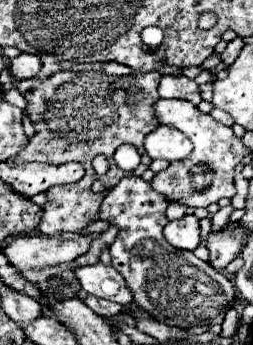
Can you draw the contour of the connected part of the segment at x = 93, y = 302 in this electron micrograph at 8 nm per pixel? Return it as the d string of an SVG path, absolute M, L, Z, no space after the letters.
M87 295L85 305L87 305L91 311L95 311L97 315L105 317L105 319L107 319L107 317L113 317L113 315L117 315L117 313L123 311L121 305L117 305L117 303L113 303L113 301L107 301L107 299L101 299L101 297L95 297L95 295Z

